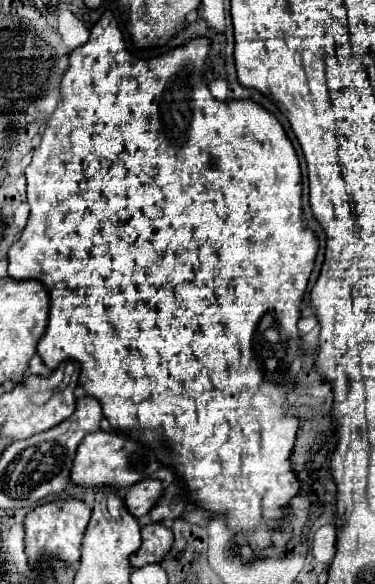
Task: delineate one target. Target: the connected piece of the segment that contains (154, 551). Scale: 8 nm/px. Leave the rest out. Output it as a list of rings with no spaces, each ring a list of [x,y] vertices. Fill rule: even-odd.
[[[150,522],[142,528],[142,546],[138,552],[130,556],[130,564],[134,568],[142,568],[146,564],[160,562],[172,548],[174,534],[162,522]]]

